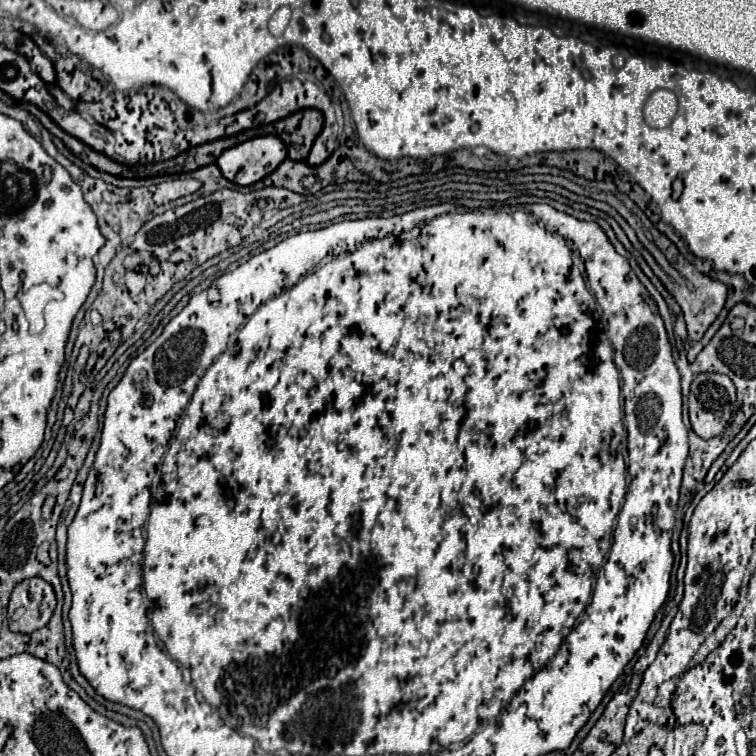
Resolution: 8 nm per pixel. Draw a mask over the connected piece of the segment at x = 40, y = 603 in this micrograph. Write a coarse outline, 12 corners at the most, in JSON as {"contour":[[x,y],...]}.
{"contour":[[42,578],[20,582],[8,604],[12,632],[48,624],[56,596]]}

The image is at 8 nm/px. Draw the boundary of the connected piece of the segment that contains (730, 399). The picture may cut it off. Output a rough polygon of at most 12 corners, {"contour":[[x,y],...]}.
{"contour":[[698,374],[688,412],[700,438],[722,434],[736,390],[724,374]]}

